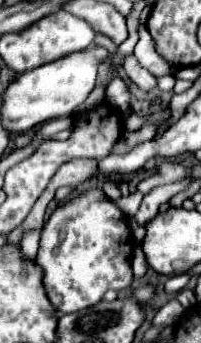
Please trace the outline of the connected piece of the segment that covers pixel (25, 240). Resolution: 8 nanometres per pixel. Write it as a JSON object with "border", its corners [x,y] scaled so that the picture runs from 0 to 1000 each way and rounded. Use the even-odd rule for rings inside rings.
{"border":[[[184,668],[114,673],[114,691],[104,691],[104,732],[114,732],[114,743],[134,755],[174,755],[184,726],[194,726],[194,673]]]}

